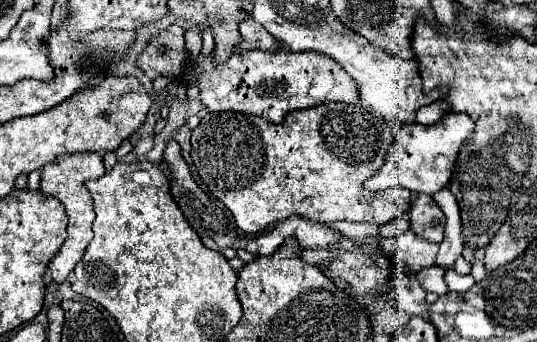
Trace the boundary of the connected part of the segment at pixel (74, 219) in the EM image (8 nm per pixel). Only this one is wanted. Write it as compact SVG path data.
M84 152L84 154L70 154L70 156L60 156L54 164L46 164L42 168L42 180L40 180L40 190L46 196L54 196L62 202L62 206L66 208L70 222L68 222L68 236L66 242L62 244L62 248L54 254L54 258L48 264L50 276L56 284L64 282L68 278L68 274L74 270L74 266L82 260L88 242L92 240L92 222L94 222L94 210L92 210L92 198L88 194L88 190L84 188L84 180L90 178L98 178L102 176L104 164L102 164L102 156L94 154L94 152Z

